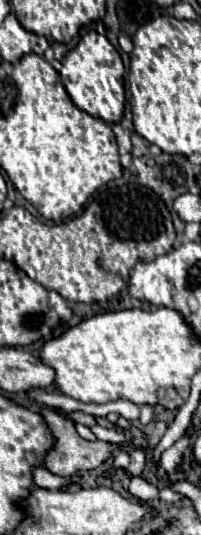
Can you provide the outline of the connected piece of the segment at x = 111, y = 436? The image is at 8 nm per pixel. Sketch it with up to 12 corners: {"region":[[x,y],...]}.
{"region":[[91,428],[99,440],[113,442],[113,444],[125,444],[127,438],[119,434],[117,430]]}

